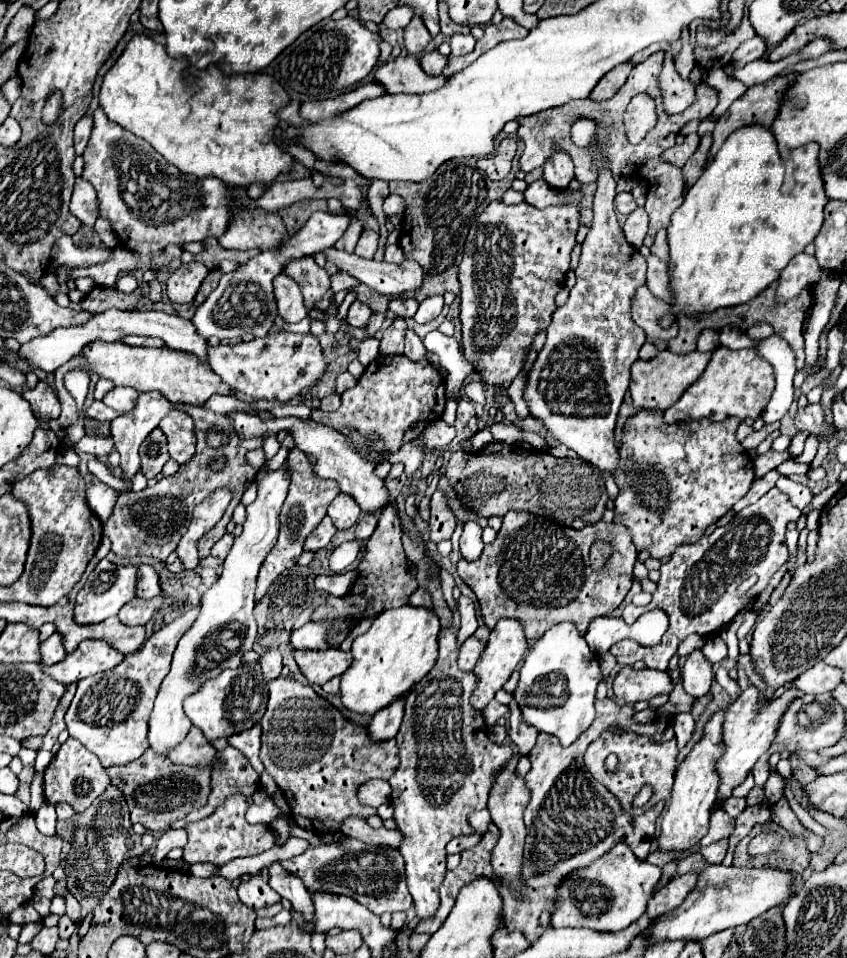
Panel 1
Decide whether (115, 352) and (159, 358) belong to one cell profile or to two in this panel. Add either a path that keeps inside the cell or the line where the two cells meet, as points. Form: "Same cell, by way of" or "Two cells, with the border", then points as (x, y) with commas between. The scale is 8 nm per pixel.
Same cell, by way of (158, 365)

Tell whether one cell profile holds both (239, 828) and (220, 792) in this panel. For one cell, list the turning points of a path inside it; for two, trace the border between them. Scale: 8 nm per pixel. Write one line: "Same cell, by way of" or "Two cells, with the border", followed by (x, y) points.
Two cells, with the border (184, 828), (190, 823), (209, 817), (221, 804), (224, 804), (235, 794), (244, 796), (249, 806)

